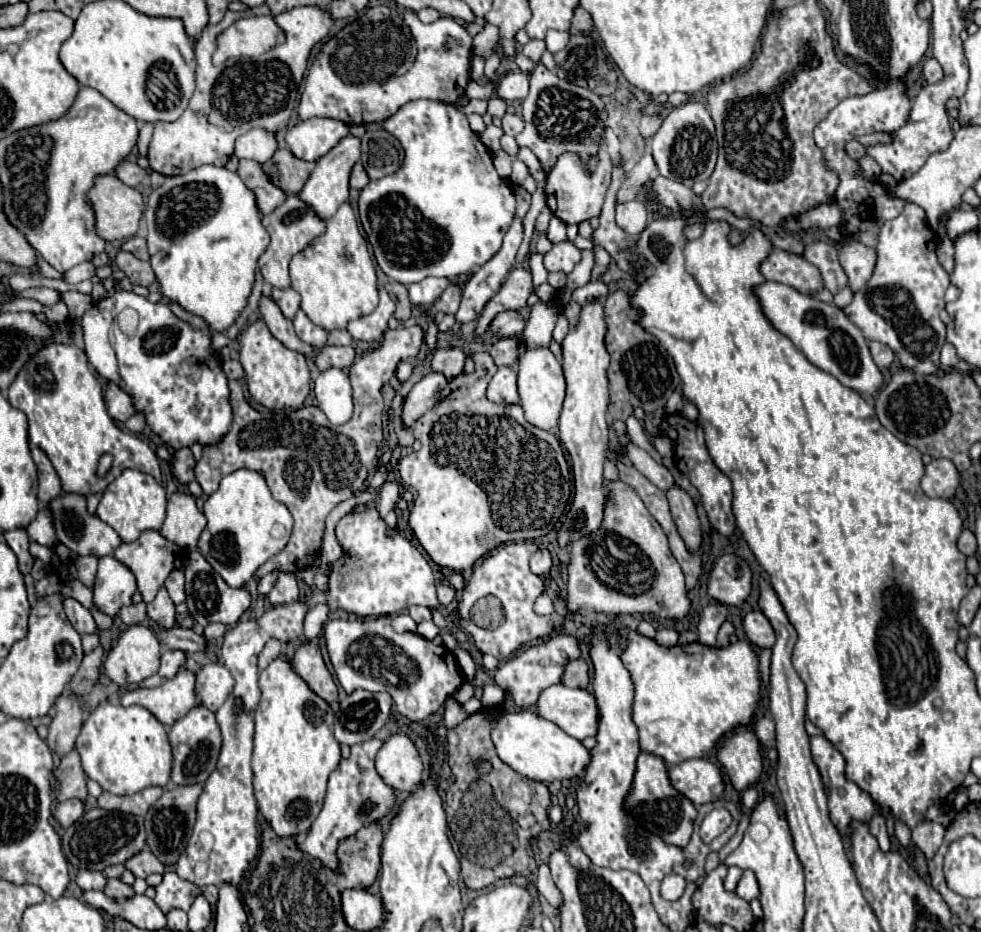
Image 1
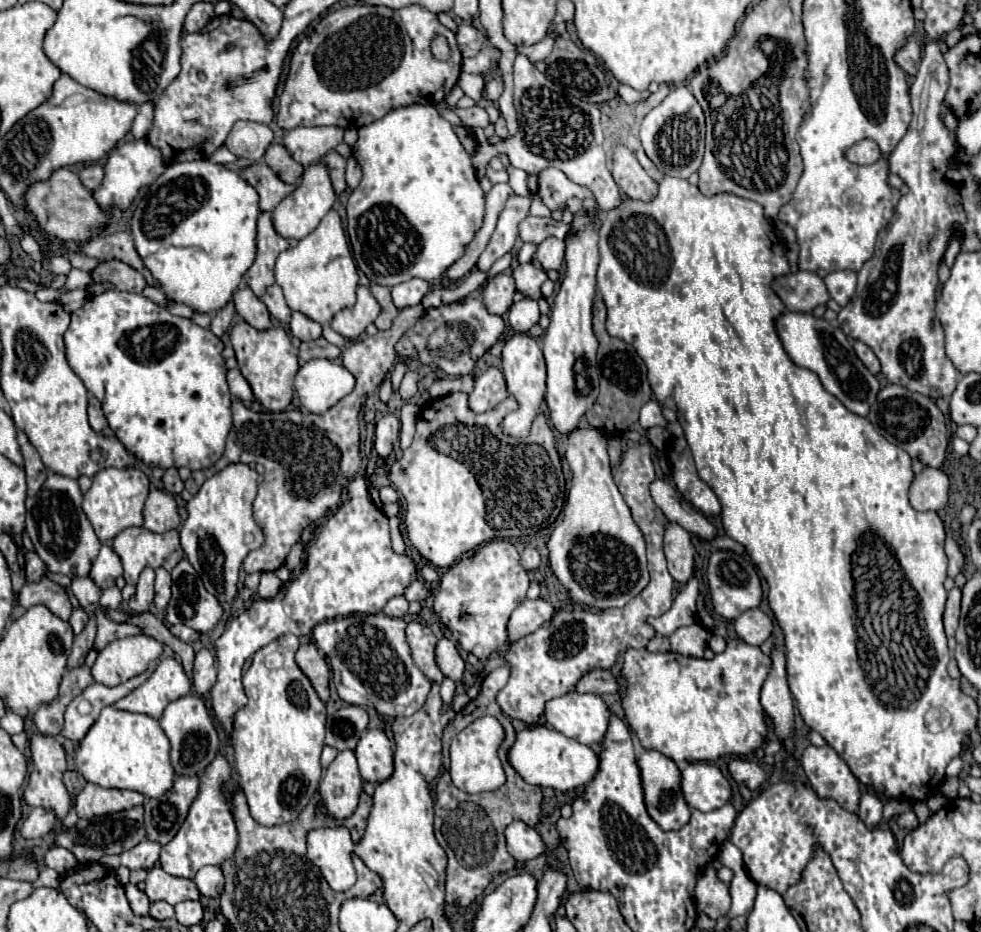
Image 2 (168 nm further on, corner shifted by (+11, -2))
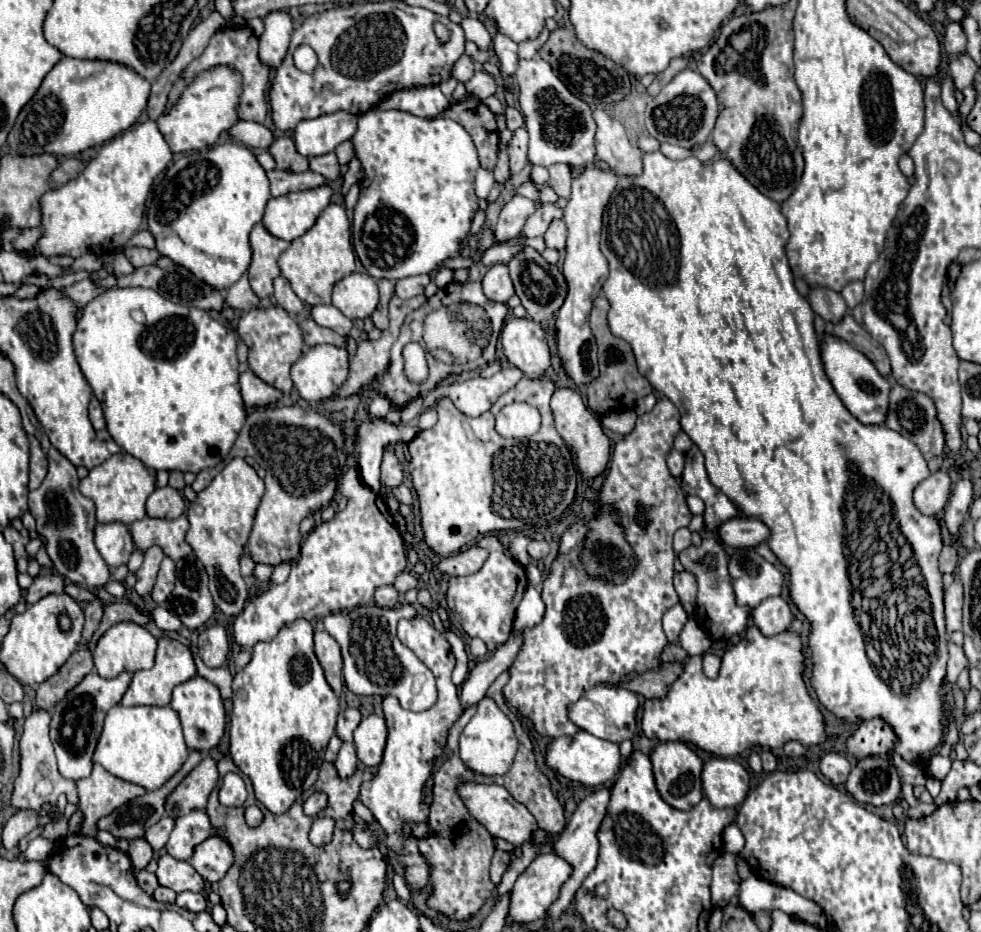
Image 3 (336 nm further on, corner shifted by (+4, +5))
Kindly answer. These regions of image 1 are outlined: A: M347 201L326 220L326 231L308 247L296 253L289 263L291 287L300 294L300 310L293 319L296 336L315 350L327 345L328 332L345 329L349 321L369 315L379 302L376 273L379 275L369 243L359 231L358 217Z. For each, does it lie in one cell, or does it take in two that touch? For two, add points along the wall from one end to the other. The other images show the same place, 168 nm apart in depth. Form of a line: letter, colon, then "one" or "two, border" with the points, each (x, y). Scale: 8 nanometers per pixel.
A: two, border (301, 308), (313, 322), (328, 331)

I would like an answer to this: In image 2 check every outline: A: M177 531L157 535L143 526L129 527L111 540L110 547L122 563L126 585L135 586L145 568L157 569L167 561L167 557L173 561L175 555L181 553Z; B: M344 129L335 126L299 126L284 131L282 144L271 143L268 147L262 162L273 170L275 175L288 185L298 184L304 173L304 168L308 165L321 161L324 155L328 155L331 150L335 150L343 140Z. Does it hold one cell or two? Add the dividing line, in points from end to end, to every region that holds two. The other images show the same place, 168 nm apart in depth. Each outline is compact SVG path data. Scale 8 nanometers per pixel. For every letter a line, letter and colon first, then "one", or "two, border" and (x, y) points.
A: one
B: two, border (282, 143), (288, 154), (304, 167)

